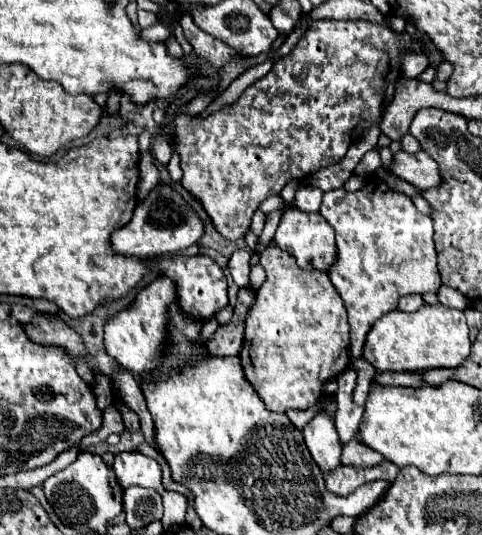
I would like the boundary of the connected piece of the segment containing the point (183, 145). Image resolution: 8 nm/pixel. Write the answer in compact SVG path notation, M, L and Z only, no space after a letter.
M318 20L318 22L312 22L308 26L308 30L302 34L302 38L298 40L298 44L294 46L294 50L290 54L286 54L284 58L276 60L272 70L258 82L254 82L252 86L248 86L242 96L238 98L238 102L230 104L230 106L224 106L220 108L218 112L210 114L208 118L200 120L200 118L194 118L194 116L188 116L188 114L180 114L176 118L176 138L174 138L174 150L180 154L180 166L182 166L182 184L186 190L190 190L206 208L208 216L212 218L212 224L214 228L230 238L230 240L236 240L236 238L242 238L250 226L250 220L252 220L252 214L258 210L258 204L272 196L272 194L280 194L280 190L284 188L284 184L292 178L306 178L310 174L314 174L316 170L320 168L326 168L330 164L336 164L344 158L346 150L350 148L350 144L356 142L358 134L362 134L364 130L368 130L376 118L380 116L380 110L382 110L382 98L384 98L384 90L386 90L386 84L392 82L394 78L398 78L400 74L400 56L402 56L402 50L414 50L414 52L420 52L420 42L414 40L410 34L394 34L386 24L372 24L372 22L364 20L354 21L338 21L338 20Z

